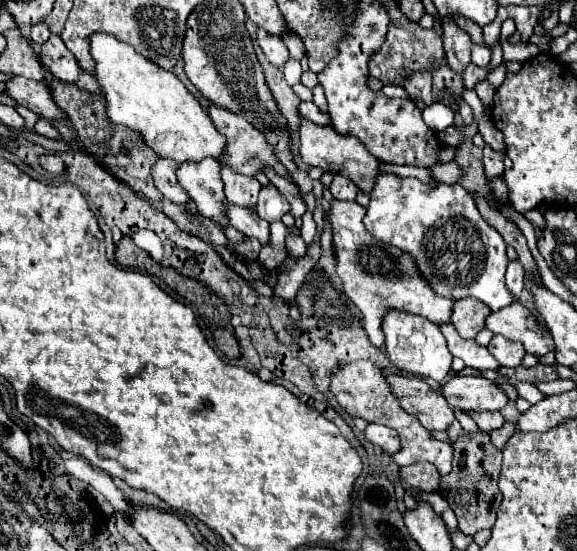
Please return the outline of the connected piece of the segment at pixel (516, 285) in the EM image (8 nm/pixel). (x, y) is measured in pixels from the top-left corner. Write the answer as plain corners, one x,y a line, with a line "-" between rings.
519,260
509,262
505,282
507,282
507,288
509,288
515,296
519,296
519,292
521,292
523,286
525,286
525,274
523,274
523,266
521,266

